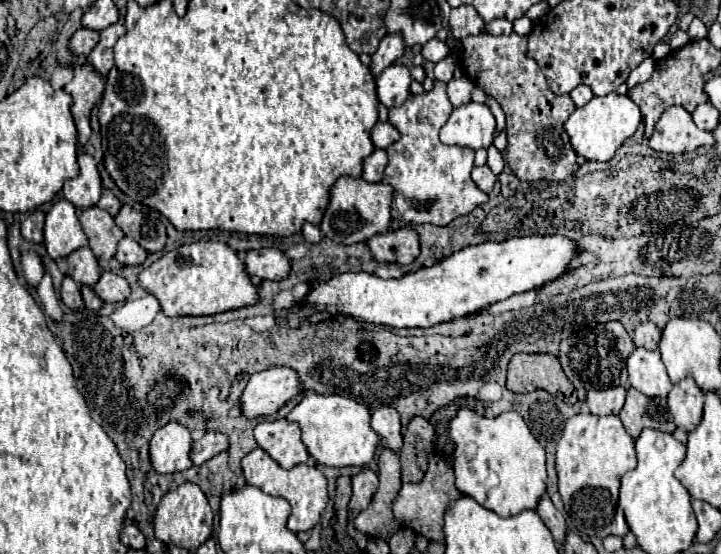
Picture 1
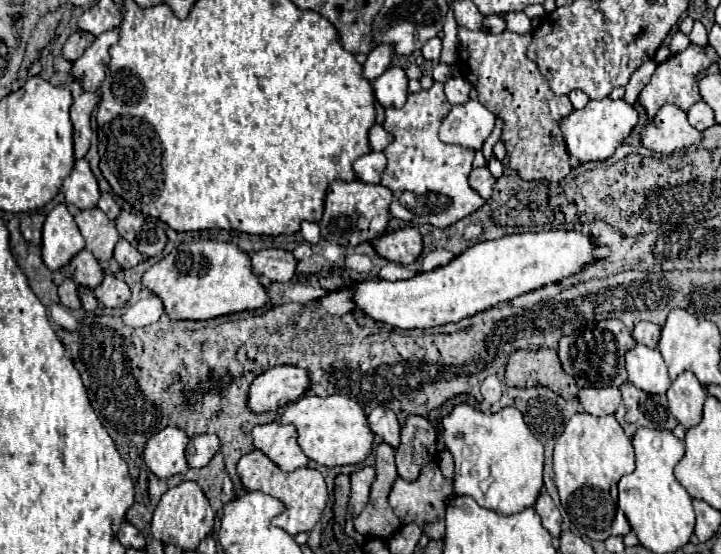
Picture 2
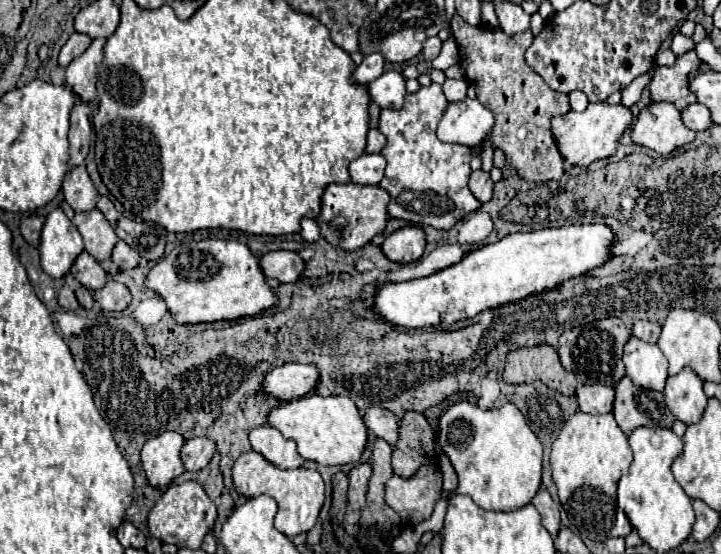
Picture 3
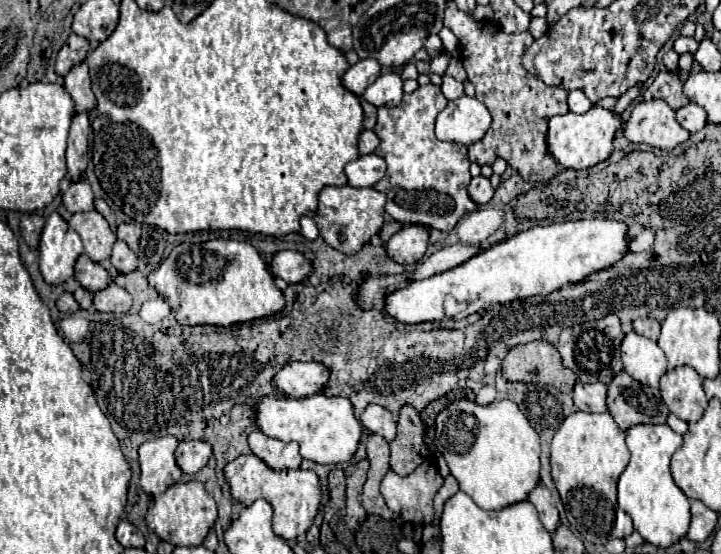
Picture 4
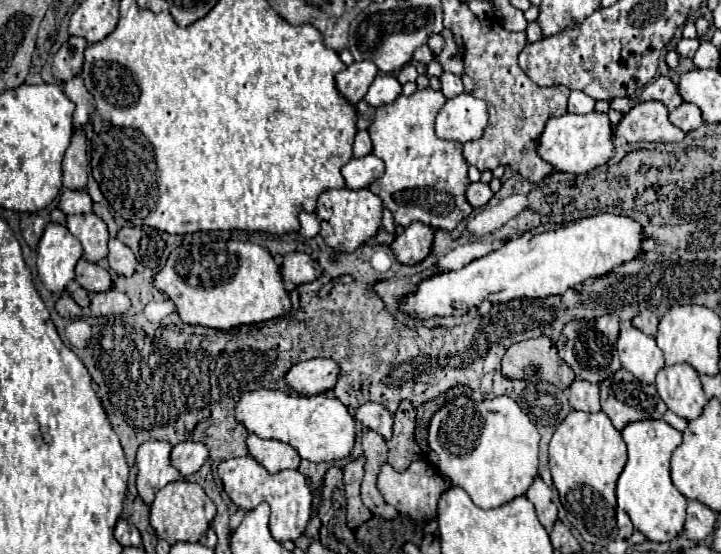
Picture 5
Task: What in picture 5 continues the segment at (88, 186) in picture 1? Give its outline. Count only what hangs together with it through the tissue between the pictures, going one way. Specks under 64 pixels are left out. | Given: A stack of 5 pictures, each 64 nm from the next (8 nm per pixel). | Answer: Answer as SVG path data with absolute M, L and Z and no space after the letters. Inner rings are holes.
M64 188L60 194L60 210L64 214L82 214L92 212L92 198L86 190L68 190Z

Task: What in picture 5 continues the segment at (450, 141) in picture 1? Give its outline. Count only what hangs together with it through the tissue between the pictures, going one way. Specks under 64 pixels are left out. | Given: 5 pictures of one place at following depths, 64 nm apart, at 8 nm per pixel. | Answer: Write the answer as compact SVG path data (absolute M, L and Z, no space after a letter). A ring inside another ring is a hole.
M466 92L446 100L436 116L436 136L442 140L456 140L462 144L478 140L486 126L486 102Z

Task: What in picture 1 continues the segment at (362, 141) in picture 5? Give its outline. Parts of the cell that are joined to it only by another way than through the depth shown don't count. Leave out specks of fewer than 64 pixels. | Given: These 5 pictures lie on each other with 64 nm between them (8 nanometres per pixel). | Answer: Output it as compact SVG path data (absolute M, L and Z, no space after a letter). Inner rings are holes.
M378 122L372 128L372 142L376 148L388 148L398 138L400 138L400 132L396 132L396 128L392 128L392 124L388 122Z

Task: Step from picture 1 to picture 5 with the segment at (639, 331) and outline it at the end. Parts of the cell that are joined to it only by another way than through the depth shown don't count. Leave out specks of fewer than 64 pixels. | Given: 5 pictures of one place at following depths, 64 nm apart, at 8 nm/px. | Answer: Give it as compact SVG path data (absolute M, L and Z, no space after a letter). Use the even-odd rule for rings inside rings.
M644 310L642 314L638 314L634 320L632 320L632 324L636 326L636 328L640 328L644 334L648 334L648 336L654 336L656 332L658 332L658 318L650 312L650 310Z

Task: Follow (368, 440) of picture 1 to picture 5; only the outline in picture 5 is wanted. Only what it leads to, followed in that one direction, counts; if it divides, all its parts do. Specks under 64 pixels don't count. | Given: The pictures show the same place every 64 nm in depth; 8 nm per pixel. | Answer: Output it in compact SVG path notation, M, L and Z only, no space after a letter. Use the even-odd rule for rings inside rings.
M256 390L238 400L236 418L260 438L274 438L294 446L310 462L342 460L352 452L356 440L356 420L348 412L348 406L326 394L300 396L278 390Z

